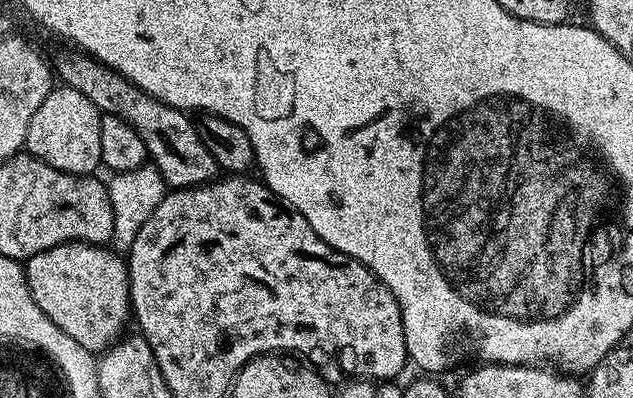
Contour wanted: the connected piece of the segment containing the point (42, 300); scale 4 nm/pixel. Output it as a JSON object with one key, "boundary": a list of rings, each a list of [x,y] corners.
{"boundary":[[[81,242],[52,246],[25,261],[24,267],[36,306],[84,350],[101,354],[127,331],[126,319],[132,316],[130,269],[127,261],[109,247]]]}

